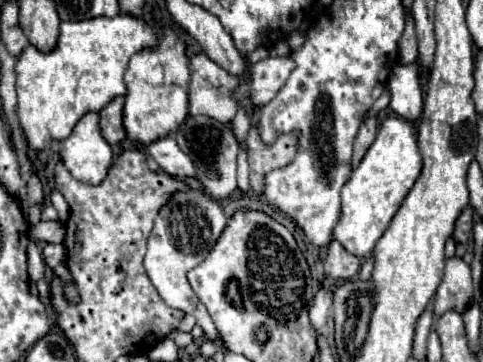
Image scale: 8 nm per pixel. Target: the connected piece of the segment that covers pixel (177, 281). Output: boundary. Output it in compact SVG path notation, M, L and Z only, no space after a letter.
M182 190L174 192L168 202L162 206L152 234L148 238L148 252L144 258L144 268L152 284L156 286L158 294L164 298L164 302L172 308L178 308L186 314L192 314L198 322L198 326L208 334L210 340L222 340L206 306L198 300L194 290L190 288L186 280L186 272L194 266L198 266L210 252L210 244L218 240L226 226L226 216L220 204L210 198L204 190Z

